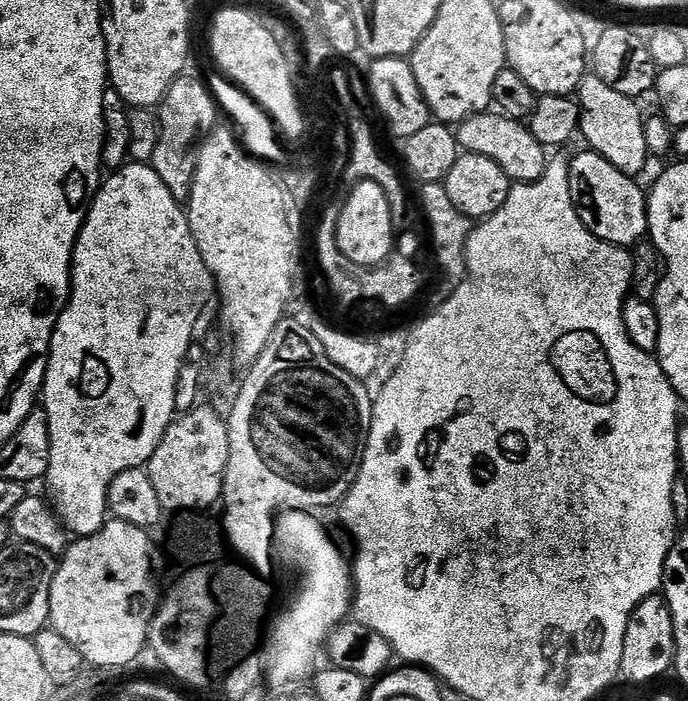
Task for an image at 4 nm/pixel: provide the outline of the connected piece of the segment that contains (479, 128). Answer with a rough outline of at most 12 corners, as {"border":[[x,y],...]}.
{"border":[[492,110],[459,125],[464,152],[536,180],[549,153],[527,123]]}

